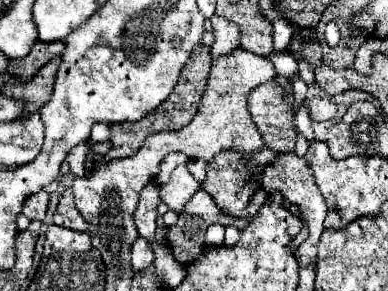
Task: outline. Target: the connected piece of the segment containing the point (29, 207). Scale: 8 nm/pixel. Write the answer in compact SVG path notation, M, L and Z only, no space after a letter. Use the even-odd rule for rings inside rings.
M40 191L40 193L36 193L36 195L32 195L32 197L26 199L22 213L24 213L28 219L44 221L44 217L46 217L46 209L48 209L48 203L50 203L50 195L48 195L46 191Z

